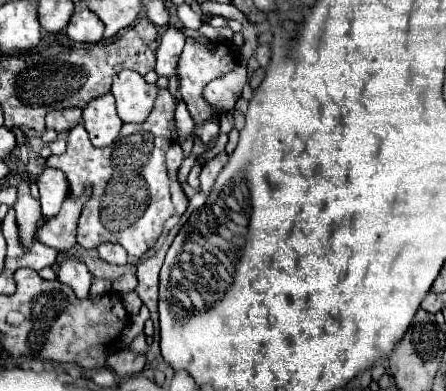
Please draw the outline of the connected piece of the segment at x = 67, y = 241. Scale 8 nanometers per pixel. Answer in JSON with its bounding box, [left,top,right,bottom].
[37,188,91,252]

